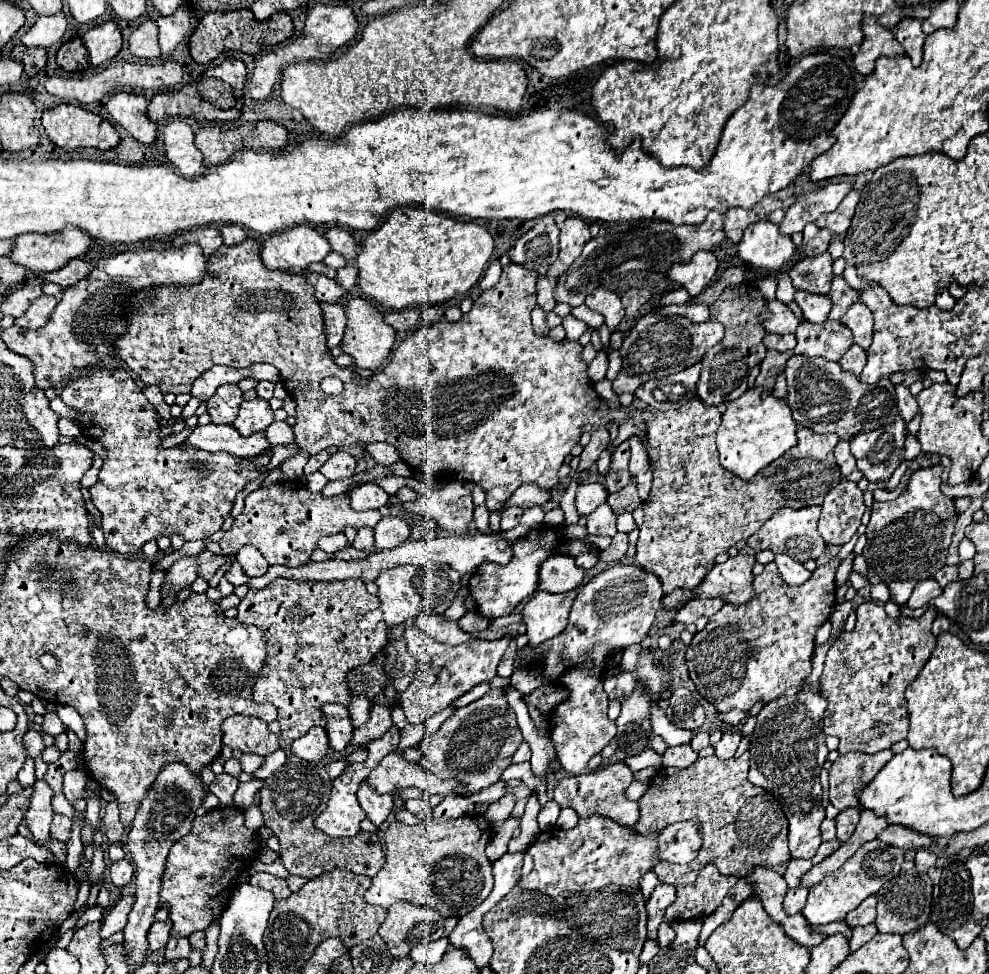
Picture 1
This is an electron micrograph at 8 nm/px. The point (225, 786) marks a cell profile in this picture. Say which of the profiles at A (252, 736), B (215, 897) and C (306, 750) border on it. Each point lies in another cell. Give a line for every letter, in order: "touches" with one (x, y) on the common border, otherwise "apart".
A: apart
B: touches (226, 806)
C: apart

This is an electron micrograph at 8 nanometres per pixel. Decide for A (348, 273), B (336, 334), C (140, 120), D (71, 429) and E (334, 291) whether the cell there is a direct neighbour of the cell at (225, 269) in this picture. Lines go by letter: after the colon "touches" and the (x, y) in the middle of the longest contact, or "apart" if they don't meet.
A: apart
B: touches (324, 326)
C: apart
D: apart
E: touches (312, 288)

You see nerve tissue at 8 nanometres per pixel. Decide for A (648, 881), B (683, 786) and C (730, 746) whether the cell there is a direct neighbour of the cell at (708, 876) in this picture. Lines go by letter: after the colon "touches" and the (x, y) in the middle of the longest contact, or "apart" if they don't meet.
A: apart
B: touches (703, 868)
C: apart

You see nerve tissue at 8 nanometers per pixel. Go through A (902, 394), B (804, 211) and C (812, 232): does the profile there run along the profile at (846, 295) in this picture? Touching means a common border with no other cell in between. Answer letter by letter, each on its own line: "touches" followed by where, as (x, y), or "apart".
A: apart
B: apart
C: apart

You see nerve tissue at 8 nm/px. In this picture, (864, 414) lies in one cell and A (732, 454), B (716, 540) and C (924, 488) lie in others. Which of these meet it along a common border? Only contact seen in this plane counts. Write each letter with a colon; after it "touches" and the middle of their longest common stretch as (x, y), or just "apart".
A: touches (792, 414)
B: touches (818, 432)
C: apart

